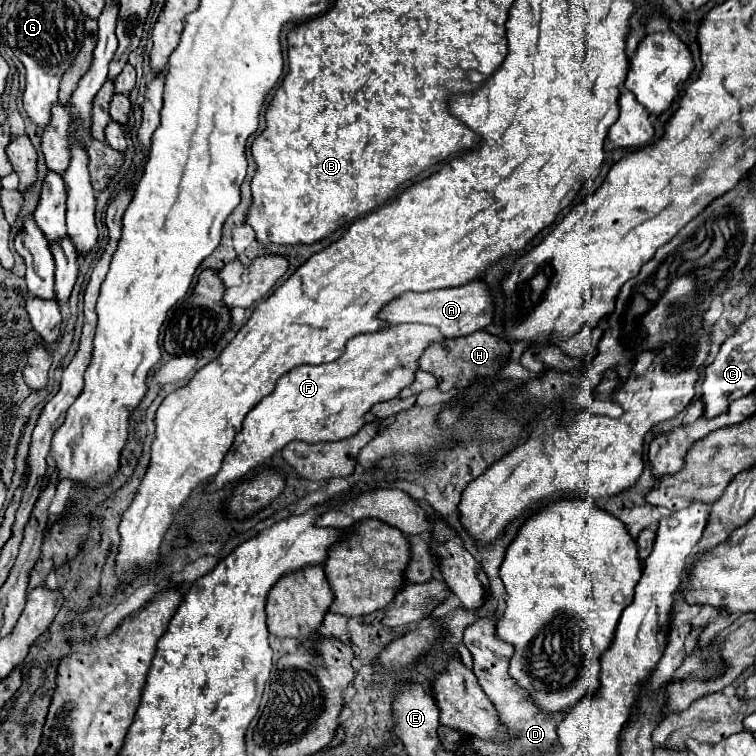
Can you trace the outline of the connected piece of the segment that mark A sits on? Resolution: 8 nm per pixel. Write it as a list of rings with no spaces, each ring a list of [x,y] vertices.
[[[468,282],[458,288],[442,288],[432,292],[404,292],[388,306],[382,308],[378,314],[382,322],[390,324],[402,324],[402,322],[420,322],[420,324],[432,324],[436,326],[444,338],[458,338],[472,334],[476,330],[484,330],[492,322],[492,296],[482,282]]]

